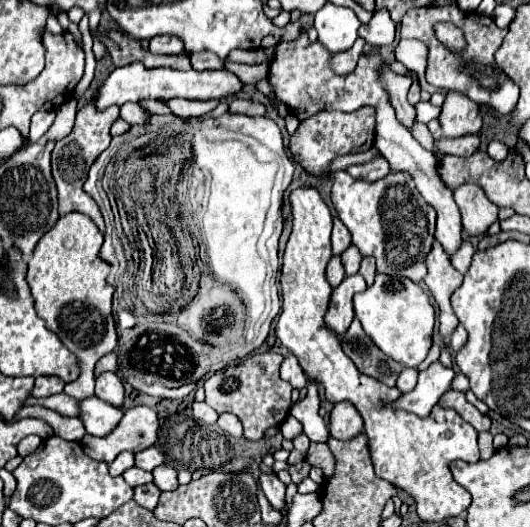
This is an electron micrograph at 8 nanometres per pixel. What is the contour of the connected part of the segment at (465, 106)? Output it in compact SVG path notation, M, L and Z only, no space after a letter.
M448 93L438 115L444 137L460 137L478 133L482 127L482 115L478 105L462 93Z

